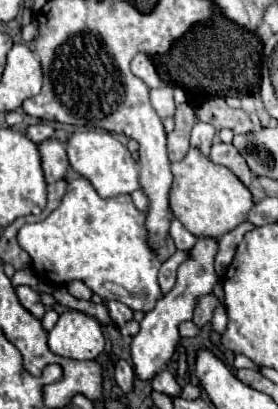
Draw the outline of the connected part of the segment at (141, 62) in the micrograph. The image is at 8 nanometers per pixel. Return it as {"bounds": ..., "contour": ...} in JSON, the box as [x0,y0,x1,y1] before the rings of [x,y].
{"bounds":[132,54,160,88],"contour":[[[136,54],[132,60],[132,74],[138,76],[140,80],[146,82],[148,88],[158,88],[160,86],[160,78],[156,74],[156,68],[152,64],[152,60],[146,54]]]}

